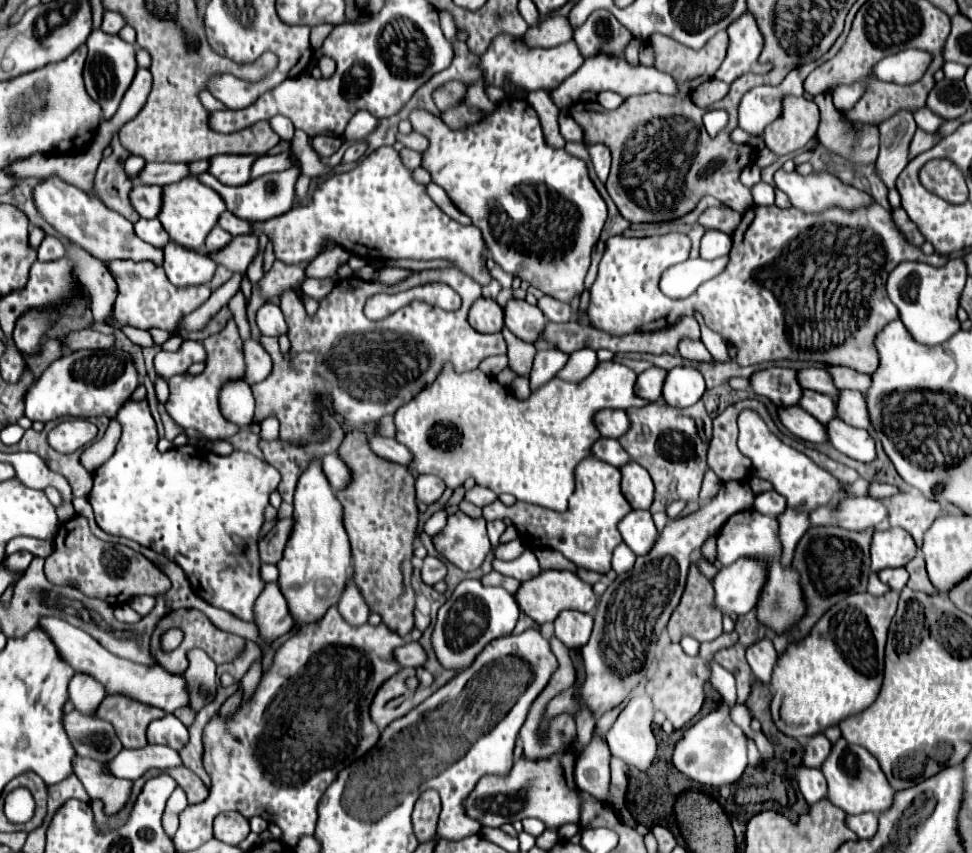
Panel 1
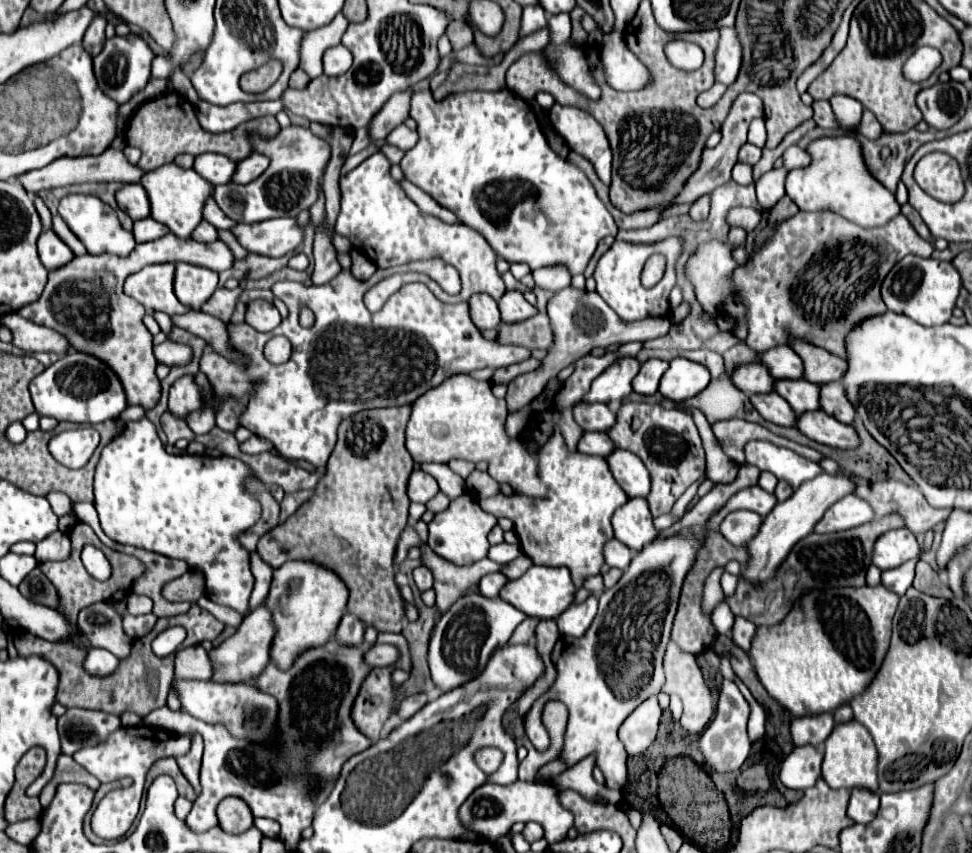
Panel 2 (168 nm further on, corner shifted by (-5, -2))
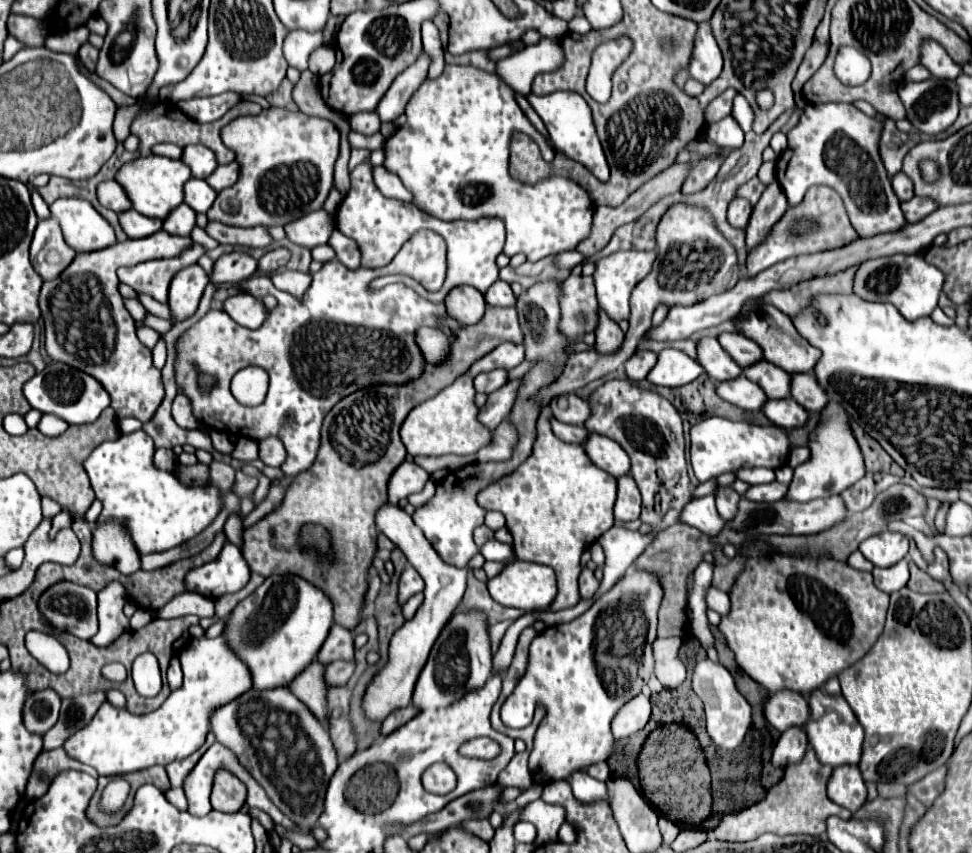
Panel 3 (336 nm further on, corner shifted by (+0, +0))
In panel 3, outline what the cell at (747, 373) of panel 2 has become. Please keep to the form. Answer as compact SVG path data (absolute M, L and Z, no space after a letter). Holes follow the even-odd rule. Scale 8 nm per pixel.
M715 338L699 340L697 350L699 350L699 364L713 380L725 382L739 378L743 374L743 368L737 366L737 362L733 362L733 358L723 350L723 346L719 346Z

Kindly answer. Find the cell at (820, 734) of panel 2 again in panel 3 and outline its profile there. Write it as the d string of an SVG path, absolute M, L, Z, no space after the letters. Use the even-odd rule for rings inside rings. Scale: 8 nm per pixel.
M781 690L773 694L765 704L765 718L779 732L785 732L793 726L803 728L809 716L811 716L811 710L805 696L791 690Z

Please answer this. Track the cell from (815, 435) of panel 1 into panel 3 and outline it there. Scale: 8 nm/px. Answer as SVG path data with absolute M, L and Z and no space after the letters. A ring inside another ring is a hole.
M745 376L729 380L729 382L721 382L717 386L717 392L723 400L727 400L743 410L749 410L749 412L759 412L761 406L765 406L765 402L767 402L761 386L757 386L755 382L749 382Z

